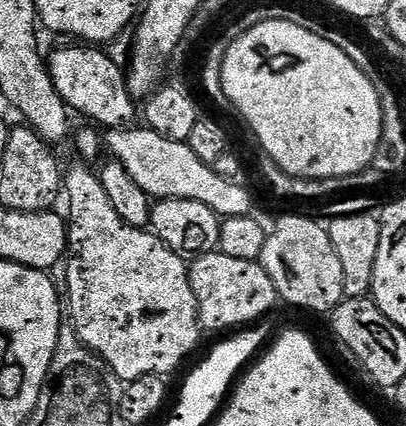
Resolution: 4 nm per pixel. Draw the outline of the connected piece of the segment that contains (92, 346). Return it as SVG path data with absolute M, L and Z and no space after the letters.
M81 165L85 167L73 167L64 172L63 175L63 199L69 202L69 211L67 210L67 222L69 224L69 249L67 252L69 268L65 271L65 287L69 290L69 299L67 295L67 315L73 318L71 323L72 330L77 332L81 338L81 344L89 348L90 351L101 356L108 367L117 374L117 378L126 384L131 384L137 379L142 379L145 375L160 375L169 377L169 374L192 353L197 347L197 342L203 336L203 328L199 321L199 313L197 312L197 302L195 301L195 293L191 289L191 281L189 280L189 263L178 252L172 251L166 243L152 230L144 227L132 227L127 225L119 217L119 213L115 213L115 205L111 205L111 197L107 197L107 192L101 184L100 174L96 170L92 171L92 166Z

